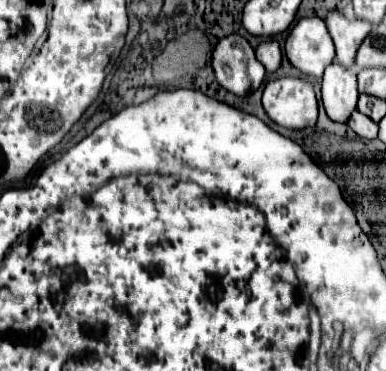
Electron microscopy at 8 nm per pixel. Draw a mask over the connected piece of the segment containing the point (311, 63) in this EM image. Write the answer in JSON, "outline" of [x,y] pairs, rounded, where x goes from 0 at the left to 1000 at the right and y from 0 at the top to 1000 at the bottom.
{"outline":[[[826,46],[775,51],[744,100],[738,143],[754,175],[790,208],[832,213],[842,181],[868,159],[868,127],[842,57]]]}

